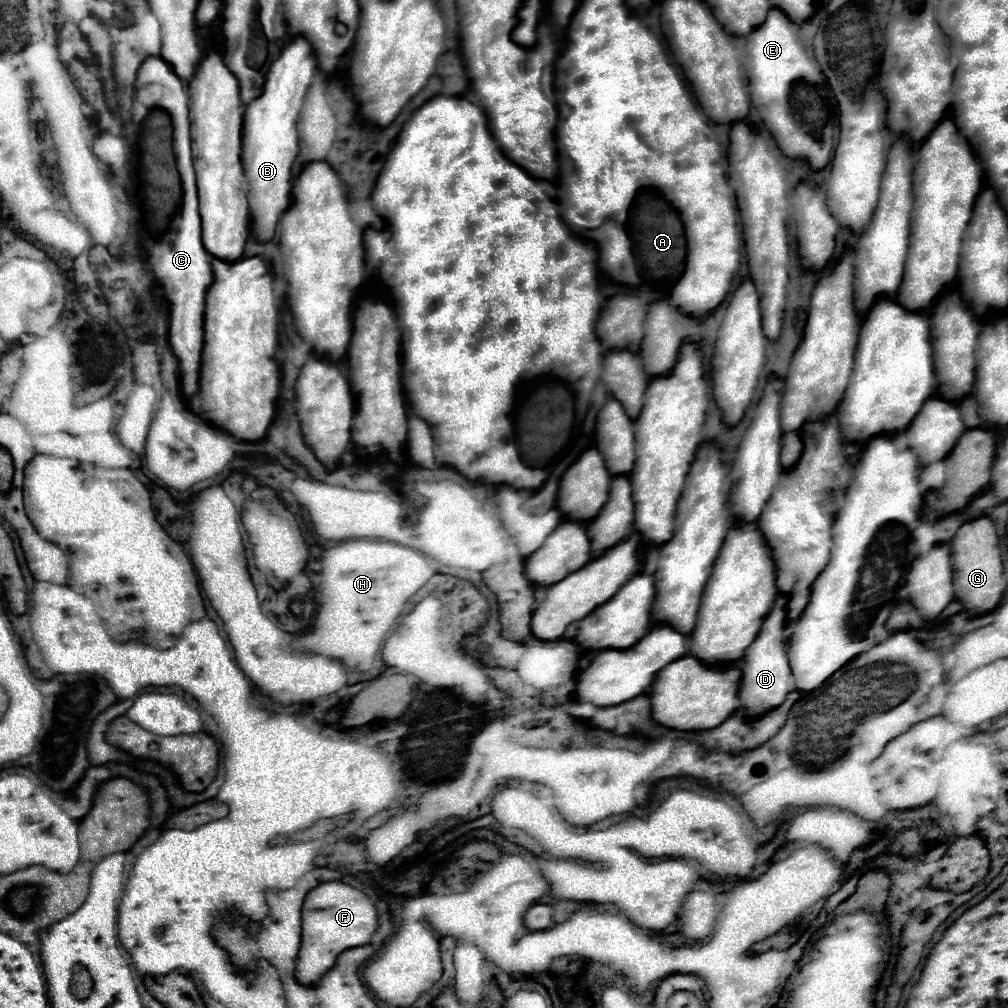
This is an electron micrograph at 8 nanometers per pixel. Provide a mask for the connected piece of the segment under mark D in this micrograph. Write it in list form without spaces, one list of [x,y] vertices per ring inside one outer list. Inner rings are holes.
[[[779,594],[769,616],[765,618],[761,632],[757,634],[757,640],[745,650],[743,660],[739,662],[739,668],[743,670],[741,678],[741,690],[739,698],[745,708],[747,716],[761,716],[769,708],[777,708],[777,704],[783,704],[785,696],[793,690],[793,676],[785,652],[785,626],[787,626],[787,602],[789,598],[785,594]]]

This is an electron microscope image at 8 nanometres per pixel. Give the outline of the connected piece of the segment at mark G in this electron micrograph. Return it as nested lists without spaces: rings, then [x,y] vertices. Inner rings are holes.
[[[989,516],[965,522],[951,538],[951,562],[953,562],[953,586],[955,598],[963,602],[969,614],[991,612],[1003,598],[1003,562],[997,540],[995,524]]]

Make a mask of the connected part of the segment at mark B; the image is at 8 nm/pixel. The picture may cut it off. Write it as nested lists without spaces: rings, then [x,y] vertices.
[[[291,36],[269,66],[261,96],[253,98],[245,110],[241,162],[247,180],[247,200],[253,216],[253,230],[261,242],[275,236],[277,220],[291,204],[291,164],[299,152],[297,120],[315,68],[317,58],[311,44],[303,36]]]

